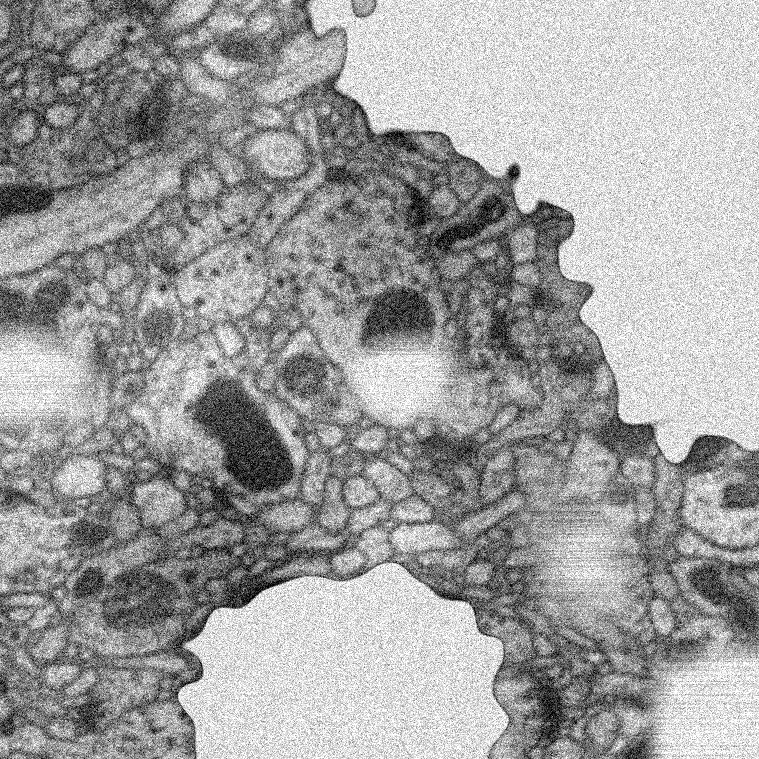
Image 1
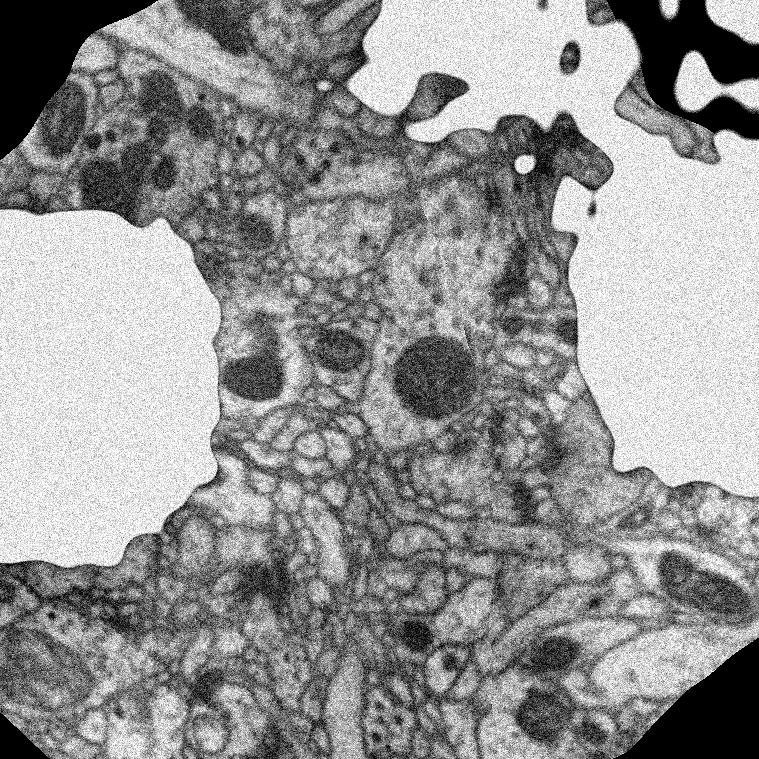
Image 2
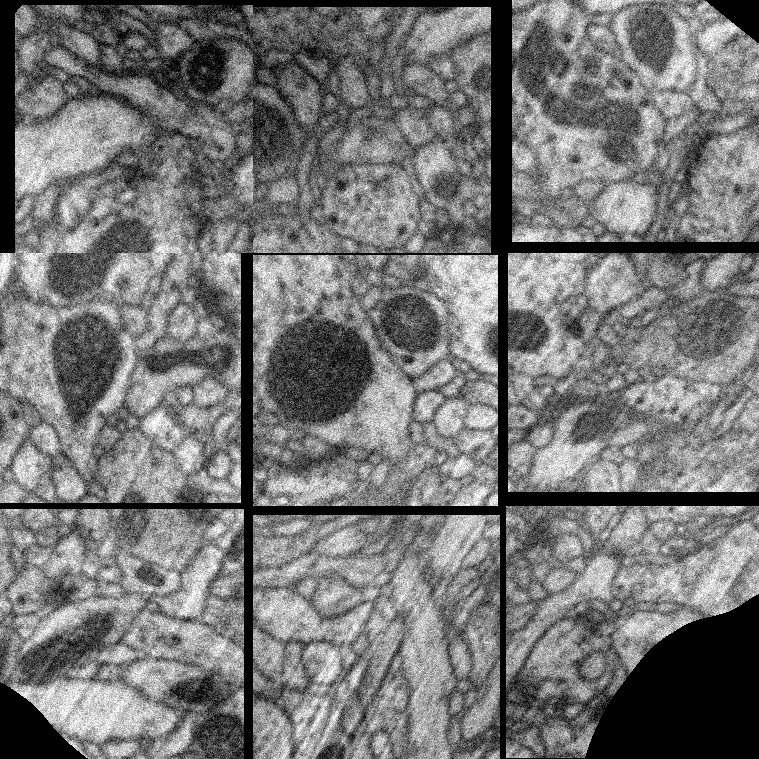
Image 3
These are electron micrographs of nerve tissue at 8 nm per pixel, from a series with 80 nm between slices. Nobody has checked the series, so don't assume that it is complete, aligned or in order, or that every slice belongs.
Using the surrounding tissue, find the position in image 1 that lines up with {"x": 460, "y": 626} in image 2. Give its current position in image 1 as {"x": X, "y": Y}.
{"x": 599, "y": 467}

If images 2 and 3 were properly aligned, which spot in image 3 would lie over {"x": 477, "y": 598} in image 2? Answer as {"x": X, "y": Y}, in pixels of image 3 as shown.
{"x": 286, "y": 607}

